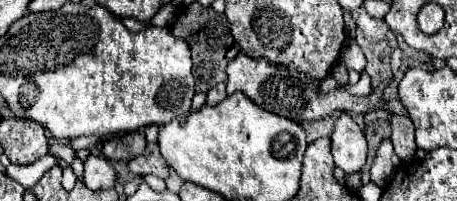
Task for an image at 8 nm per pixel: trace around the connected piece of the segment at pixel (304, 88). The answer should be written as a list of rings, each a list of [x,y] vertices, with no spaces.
[[[242,52],[228,64],[226,74],[228,74],[228,80],[226,80],[228,94],[242,92],[254,104],[258,104],[260,108],[264,108],[268,112],[274,112],[274,114],[280,114],[284,118],[290,118],[294,122],[316,120],[320,116],[326,116],[326,114],[334,112],[334,110],[354,112],[354,114],[364,114],[364,112],[370,112],[370,110],[386,110],[386,112],[402,112],[402,116],[408,116],[408,112],[406,112],[406,108],[402,108],[400,100],[384,102],[384,98],[382,98],[383,89],[391,82],[391,77],[384,80],[378,90],[368,94],[368,96],[352,96],[352,94],[348,94],[344,90],[328,94],[328,96],[322,96],[322,94],[318,94],[318,84],[320,84],[318,80],[314,80],[310,76],[304,76],[304,74],[300,74],[296,70],[290,70],[286,66],[262,60],[262,58],[252,60]]]

